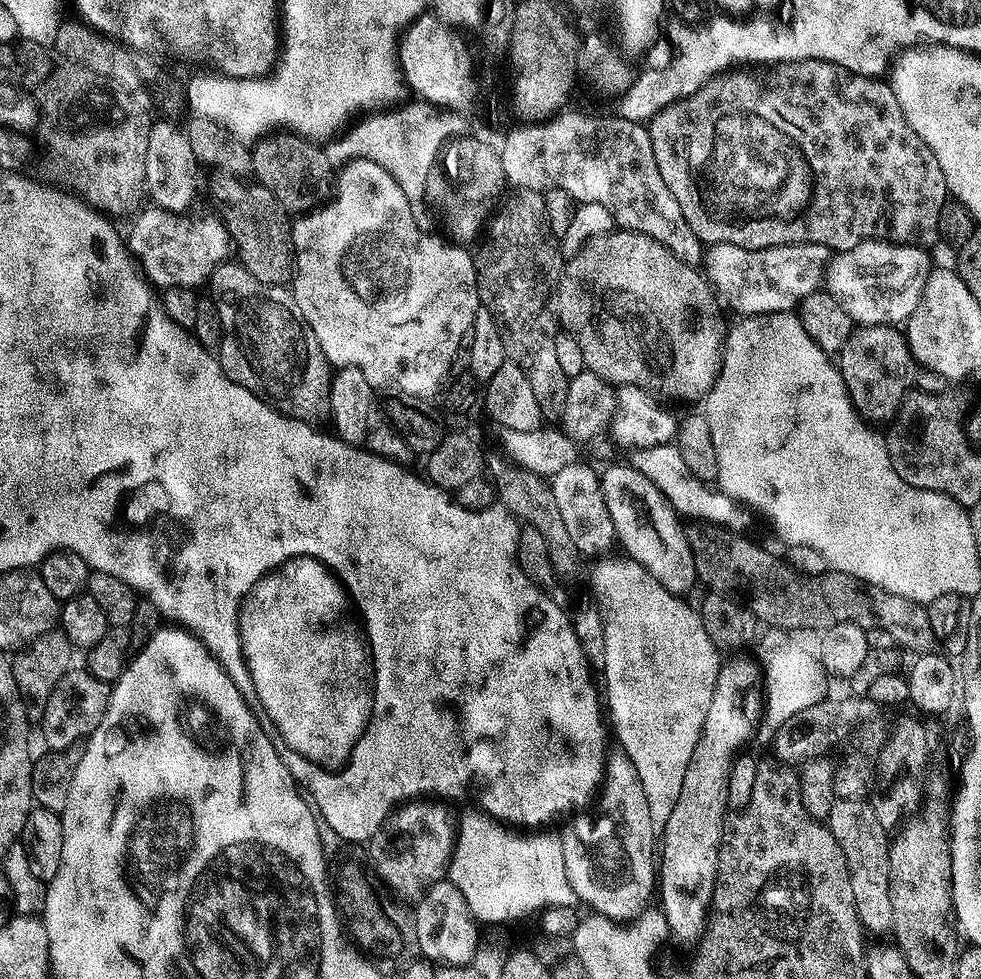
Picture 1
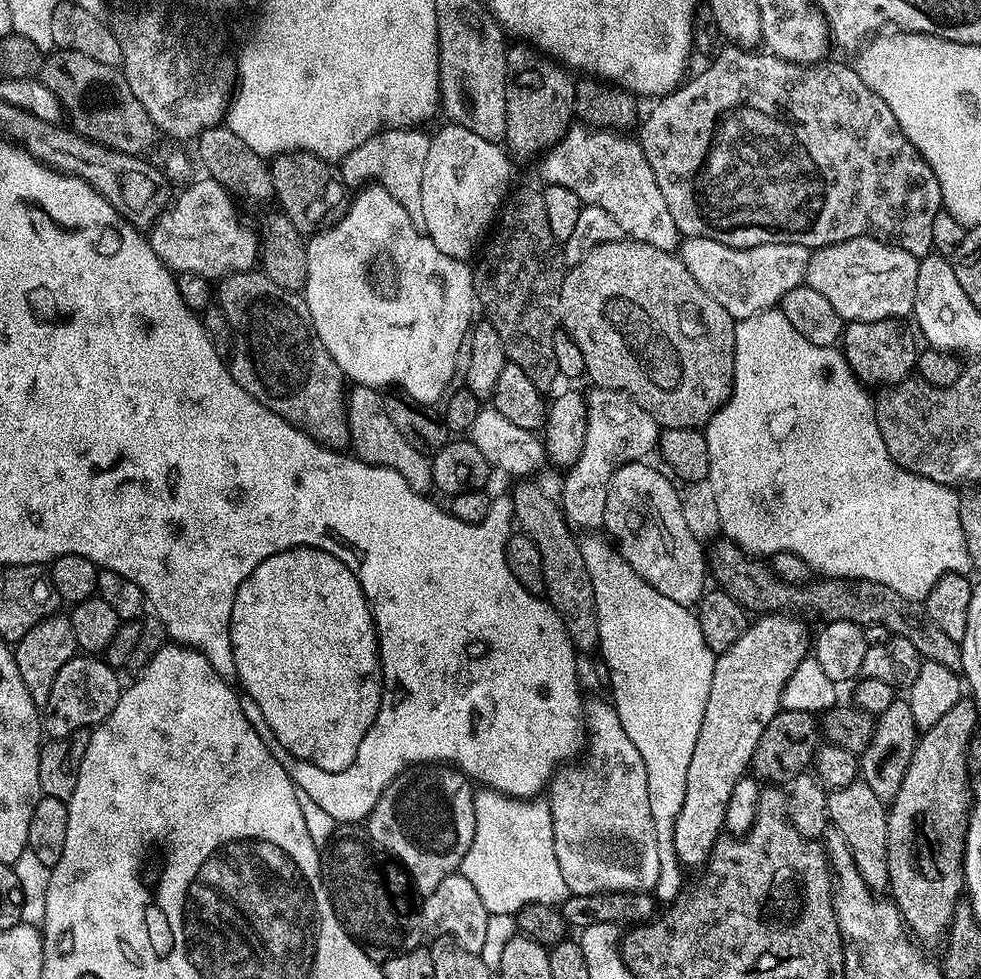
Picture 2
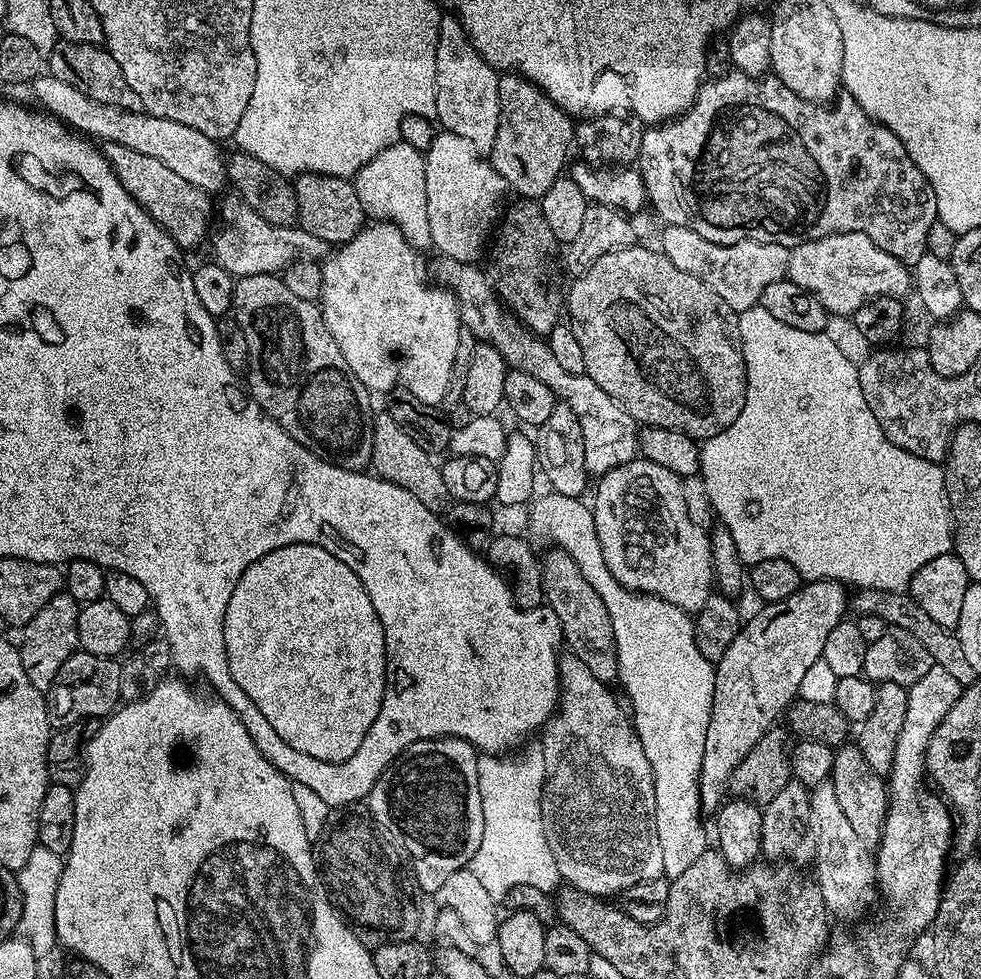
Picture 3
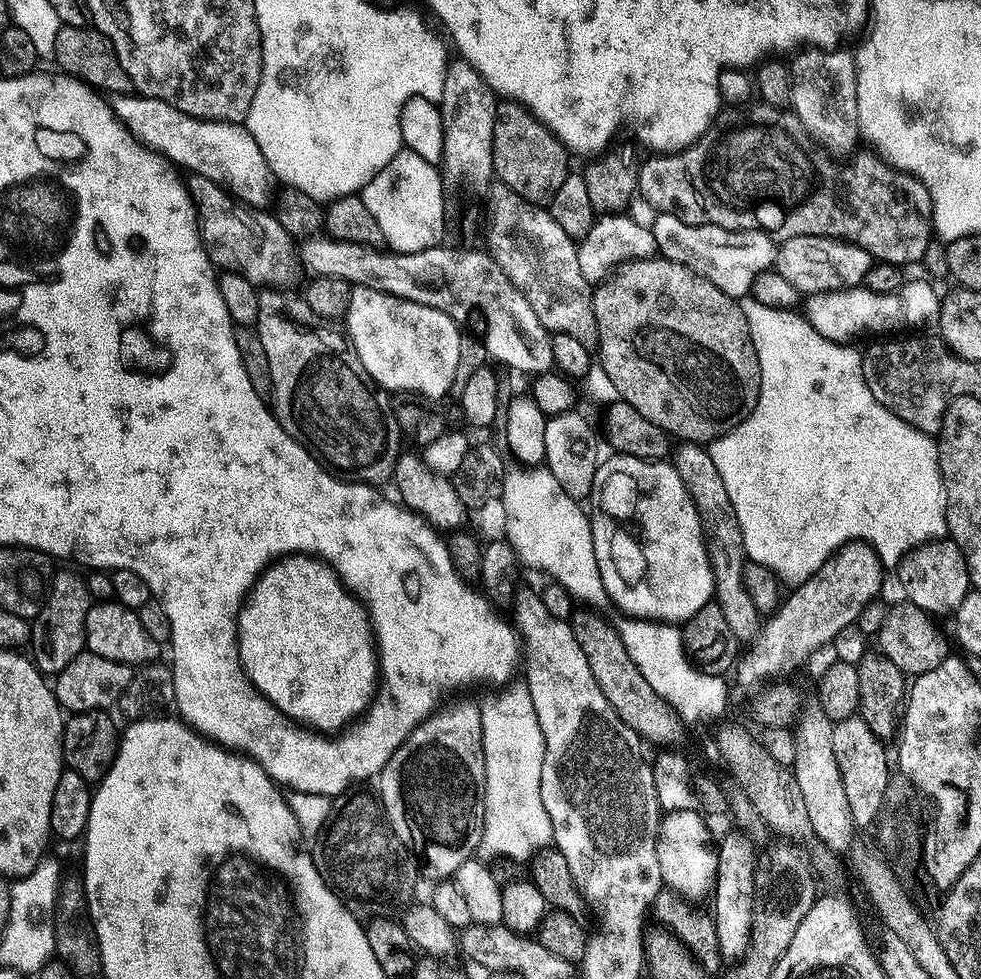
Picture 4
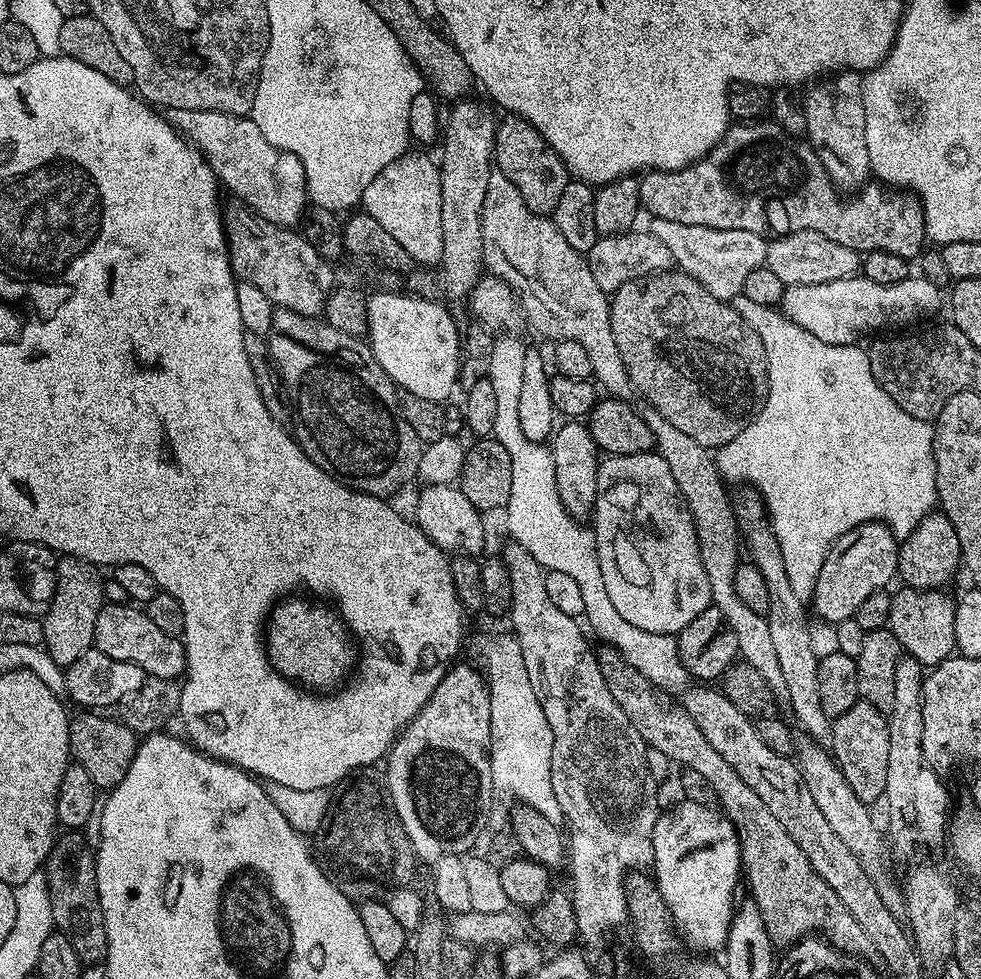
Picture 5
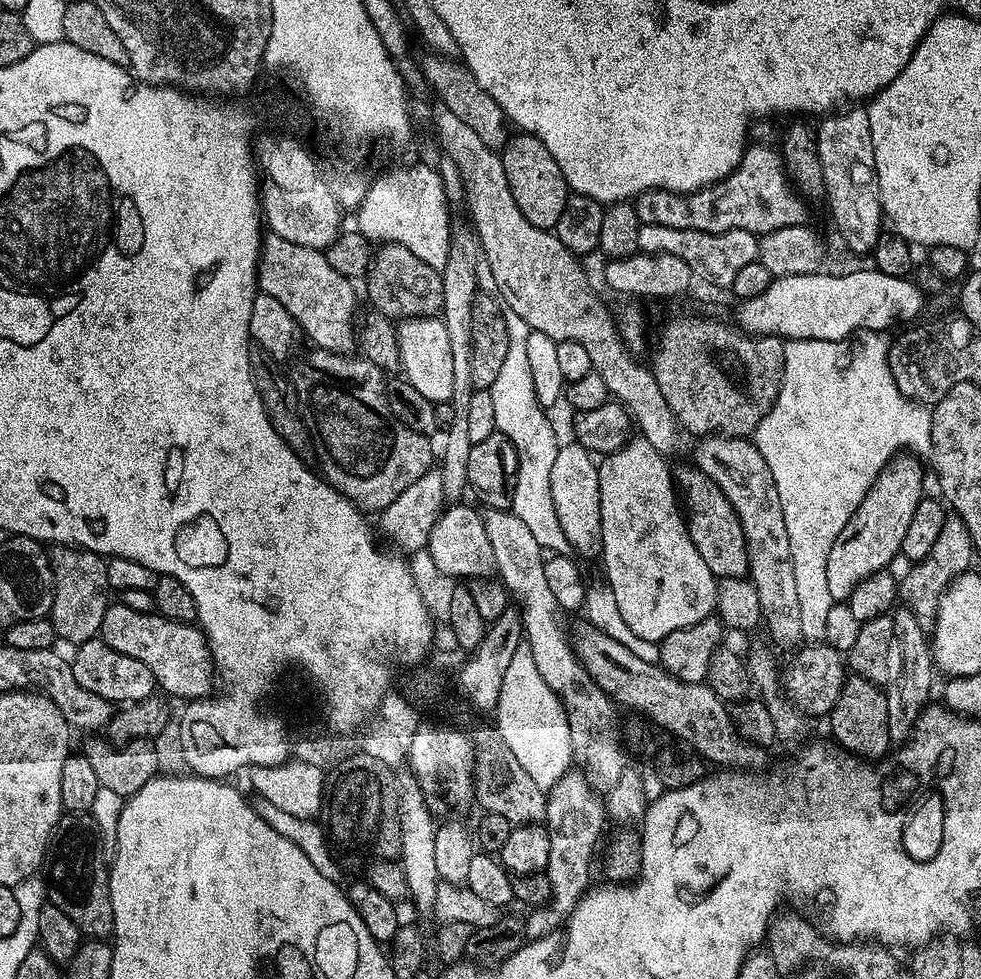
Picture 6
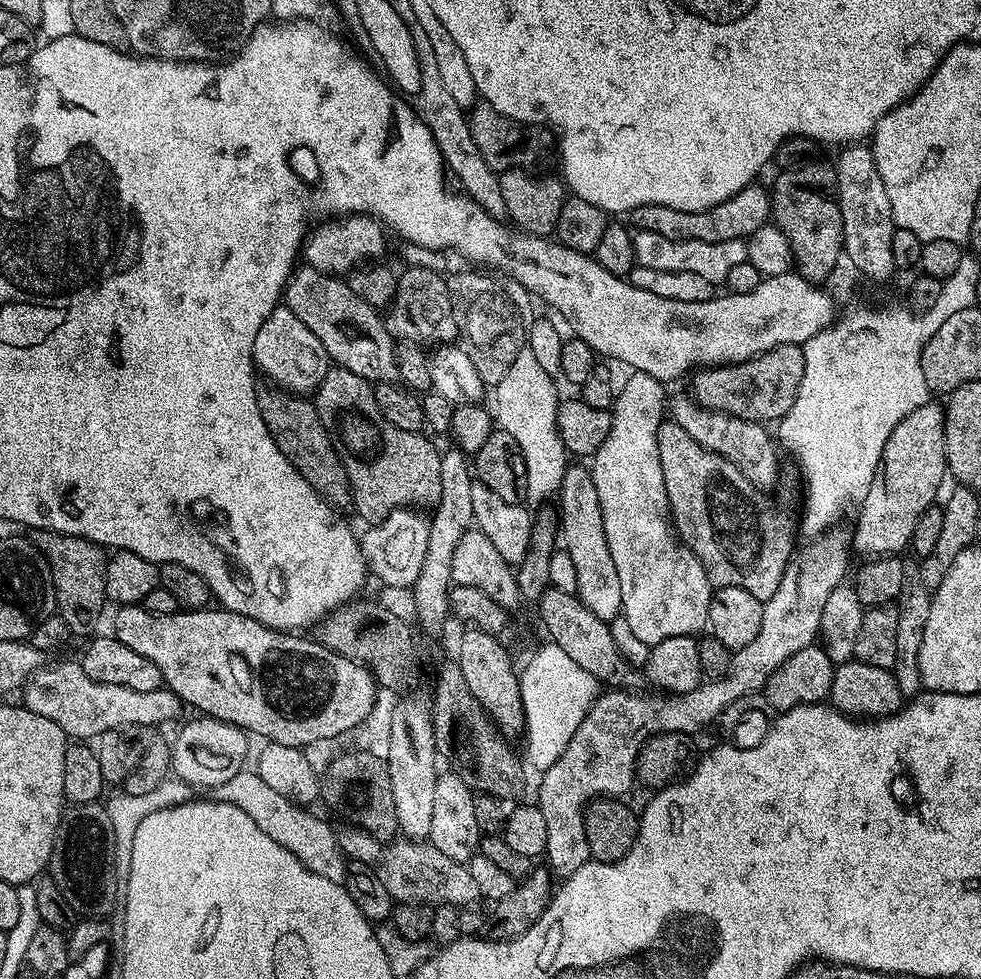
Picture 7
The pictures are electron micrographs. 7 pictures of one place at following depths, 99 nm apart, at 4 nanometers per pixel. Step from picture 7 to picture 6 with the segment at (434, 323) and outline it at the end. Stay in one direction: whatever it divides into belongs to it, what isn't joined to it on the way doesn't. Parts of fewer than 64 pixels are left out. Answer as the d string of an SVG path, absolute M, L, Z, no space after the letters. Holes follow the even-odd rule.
M380 244L375 249L366 275L371 307L387 320L399 322L413 316L437 317L442 312L442 280L440 272L417 258L406 246Z

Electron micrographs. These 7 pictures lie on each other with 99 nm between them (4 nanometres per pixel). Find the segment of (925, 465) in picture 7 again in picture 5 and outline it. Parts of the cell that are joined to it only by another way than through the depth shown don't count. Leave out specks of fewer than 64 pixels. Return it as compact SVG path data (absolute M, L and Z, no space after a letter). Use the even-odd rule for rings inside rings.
M879 520L854 526L842 534L832 544L831 550L822 562L822 570L816 579L816 585L810 597L810 608L832 626L843 620L851 620L856 615L858 606L870 598L870 594L887 589L888 583L897 579L898 537Z

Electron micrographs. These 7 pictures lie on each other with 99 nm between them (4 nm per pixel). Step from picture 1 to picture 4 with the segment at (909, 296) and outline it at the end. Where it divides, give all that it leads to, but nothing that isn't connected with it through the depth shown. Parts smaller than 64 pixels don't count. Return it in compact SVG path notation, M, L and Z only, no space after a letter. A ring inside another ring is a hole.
M799 236L779 241L774 271L802 294L843 293L848 288L861 287L872 267L874 261L870 253L843 238Z

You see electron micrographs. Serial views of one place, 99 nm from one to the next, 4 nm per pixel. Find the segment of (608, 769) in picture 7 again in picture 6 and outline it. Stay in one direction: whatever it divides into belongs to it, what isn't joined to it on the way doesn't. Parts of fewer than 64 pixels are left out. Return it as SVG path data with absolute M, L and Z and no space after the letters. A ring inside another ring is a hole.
M569 772L564 775L547 791L546 802L544 825L550 836L550 855L544 873L550 884L551 897L543 910L531 911L532 914L525 917L524 934L530 942L559 931L589 889L592 854L604 820L607 821L608 818L601 797L589 786L587 777L582 774L576 776L574 772Z

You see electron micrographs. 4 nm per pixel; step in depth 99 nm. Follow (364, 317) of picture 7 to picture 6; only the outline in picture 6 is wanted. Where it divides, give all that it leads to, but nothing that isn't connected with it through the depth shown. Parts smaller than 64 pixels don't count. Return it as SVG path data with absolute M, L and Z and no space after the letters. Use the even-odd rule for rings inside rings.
M265 235L258 265L258 288L261 293L282 302L294 318L297 329L313 340L322 352L355 353L358 348L358 316L353 281L344 277L328 263L319 248L294 246L286 238Z

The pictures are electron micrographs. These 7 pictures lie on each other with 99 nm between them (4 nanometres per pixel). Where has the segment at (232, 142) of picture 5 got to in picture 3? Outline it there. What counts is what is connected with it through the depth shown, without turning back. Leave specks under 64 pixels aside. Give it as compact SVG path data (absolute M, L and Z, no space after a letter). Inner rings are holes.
M41 74L30 85L32 96L39 107L49 116L63 121L77 133L85 137L97 136L100 142L130 146L130 150L138 150L138 154L147 154L150 158L158 158L162 166L170 166L174 174L186 178L194 186L204 192L216 194L226 184L225 153L220 153L221 145L215 140L206 138L199 130L190 126L182 126L182 122L170 122L170 118L158 118L146 111L128 112L118 106L110 106L82 94L70 82L62 82L62 78L54 78Z

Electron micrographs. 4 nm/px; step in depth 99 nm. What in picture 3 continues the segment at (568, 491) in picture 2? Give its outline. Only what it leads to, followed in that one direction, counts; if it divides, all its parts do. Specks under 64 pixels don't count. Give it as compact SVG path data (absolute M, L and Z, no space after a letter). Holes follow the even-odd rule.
M441 259L440 276L443 287L453 292L456 296L456 302L460 306L460 319L463 327L468 328L472 332L476 332L476 340L493 344L495 348L502 354L502 358L508 363L509 369L519 370L526 374L534 374L534 378L538 378L538 382L546 382L546 386L550 386L552 391L566 406L570 406L570 410L574 410L574 414L578 418L578 426L582 426L582 442L586 446L586 470L589 477L599 478L605 476L610 470L614 470L618 466L622 466L626 462L637 459L640 451L640 428L632 415L625 410L617 400L610 398L610 394L606 394L606 390L602 390L602 386L598 386L598 382L594 382L589 376L584 374L566 374L566 370L562 370L562 366L554 359L554 354L550 354L547 343L537 333L529 332L511 312L502 303L491 279L484 277L484 272L480 266L476 264L463 264L457 260Z

